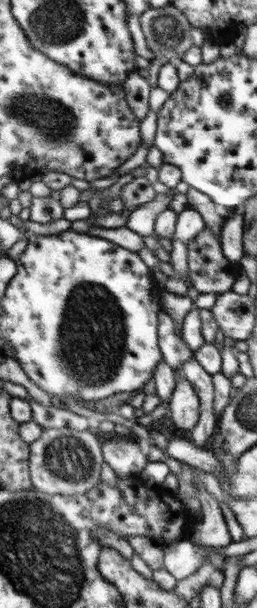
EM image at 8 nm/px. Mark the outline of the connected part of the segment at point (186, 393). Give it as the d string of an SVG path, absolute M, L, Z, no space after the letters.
M183 375L176 377L176 387L169 401L174 425L189 434L200 418L200 401L194 386Z

